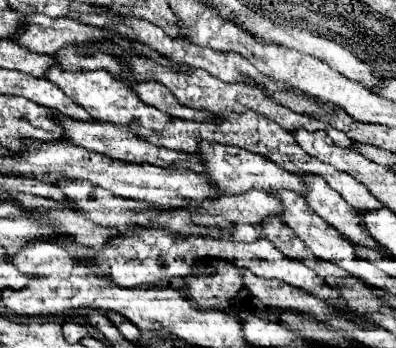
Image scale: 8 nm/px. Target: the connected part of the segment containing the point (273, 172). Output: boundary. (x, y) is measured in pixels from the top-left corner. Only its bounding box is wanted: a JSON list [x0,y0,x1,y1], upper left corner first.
[198,144,308,194]

